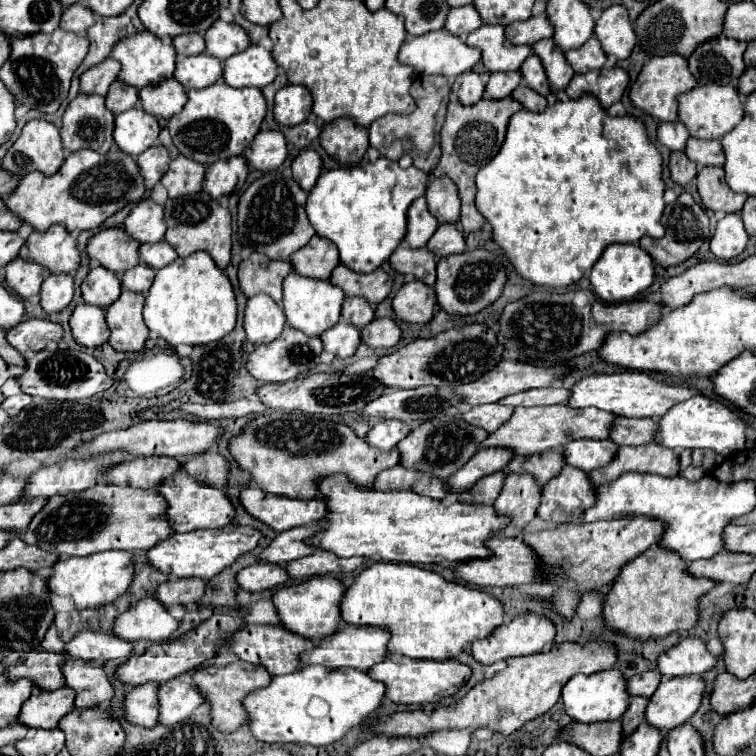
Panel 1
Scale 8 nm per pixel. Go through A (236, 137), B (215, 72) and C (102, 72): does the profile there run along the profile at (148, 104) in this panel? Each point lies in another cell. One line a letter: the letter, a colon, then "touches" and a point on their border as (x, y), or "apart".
A: touches (183, 106)
B: touches (179, 82)
C: apart

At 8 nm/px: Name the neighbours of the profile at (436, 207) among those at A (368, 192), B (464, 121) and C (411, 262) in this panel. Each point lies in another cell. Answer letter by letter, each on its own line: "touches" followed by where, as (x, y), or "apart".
A: touches (427, 186)
B: touches (457, 189)
C: apart

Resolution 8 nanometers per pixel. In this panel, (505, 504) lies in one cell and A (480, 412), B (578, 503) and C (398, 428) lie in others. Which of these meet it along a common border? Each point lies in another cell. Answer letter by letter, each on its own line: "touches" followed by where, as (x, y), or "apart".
A: apart
B: touches (539, 500)
C: apart

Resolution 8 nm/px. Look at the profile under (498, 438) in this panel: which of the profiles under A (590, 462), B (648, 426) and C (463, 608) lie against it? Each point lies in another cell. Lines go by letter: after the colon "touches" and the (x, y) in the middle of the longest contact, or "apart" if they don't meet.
A: touches (583, 438)
B: touches (611, 426)
C: apart

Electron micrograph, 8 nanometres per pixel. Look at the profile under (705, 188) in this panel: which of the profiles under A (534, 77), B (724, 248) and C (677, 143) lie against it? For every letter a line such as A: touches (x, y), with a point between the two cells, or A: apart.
A: apart
B: touches (730, 213)
C: apart

